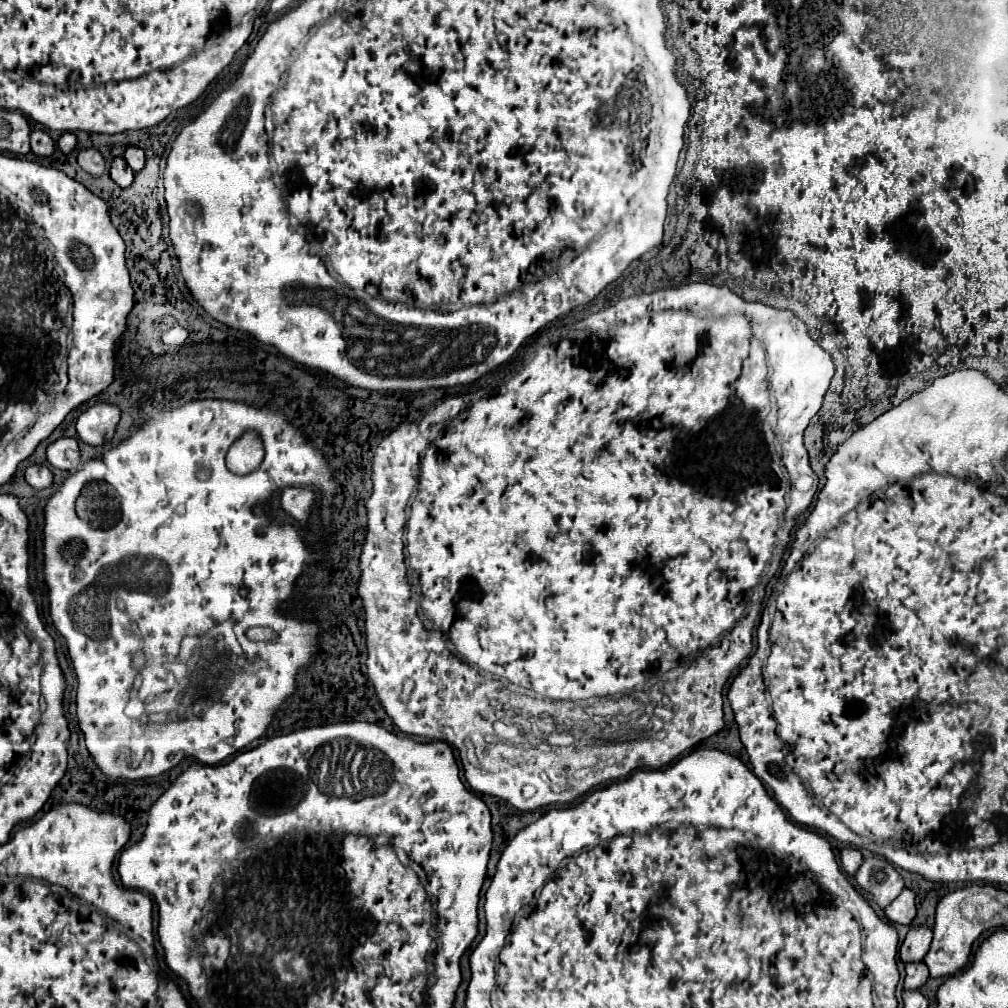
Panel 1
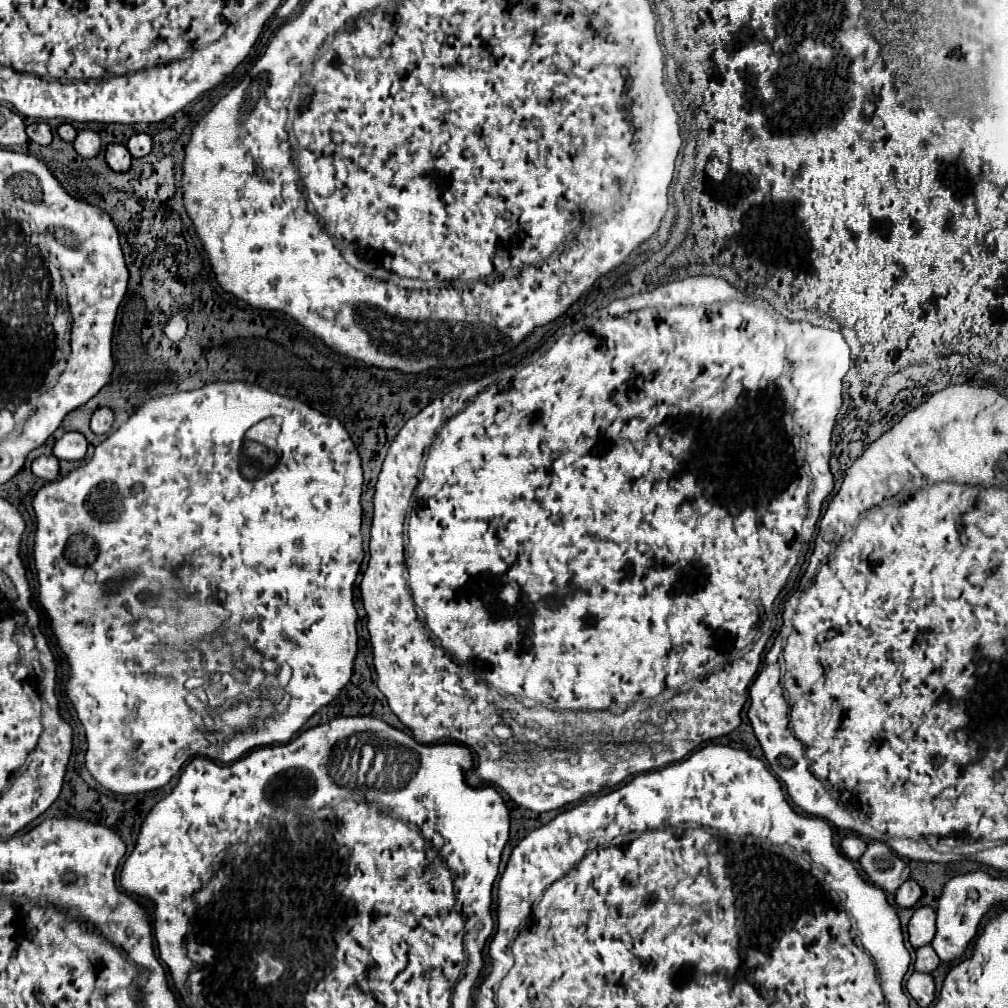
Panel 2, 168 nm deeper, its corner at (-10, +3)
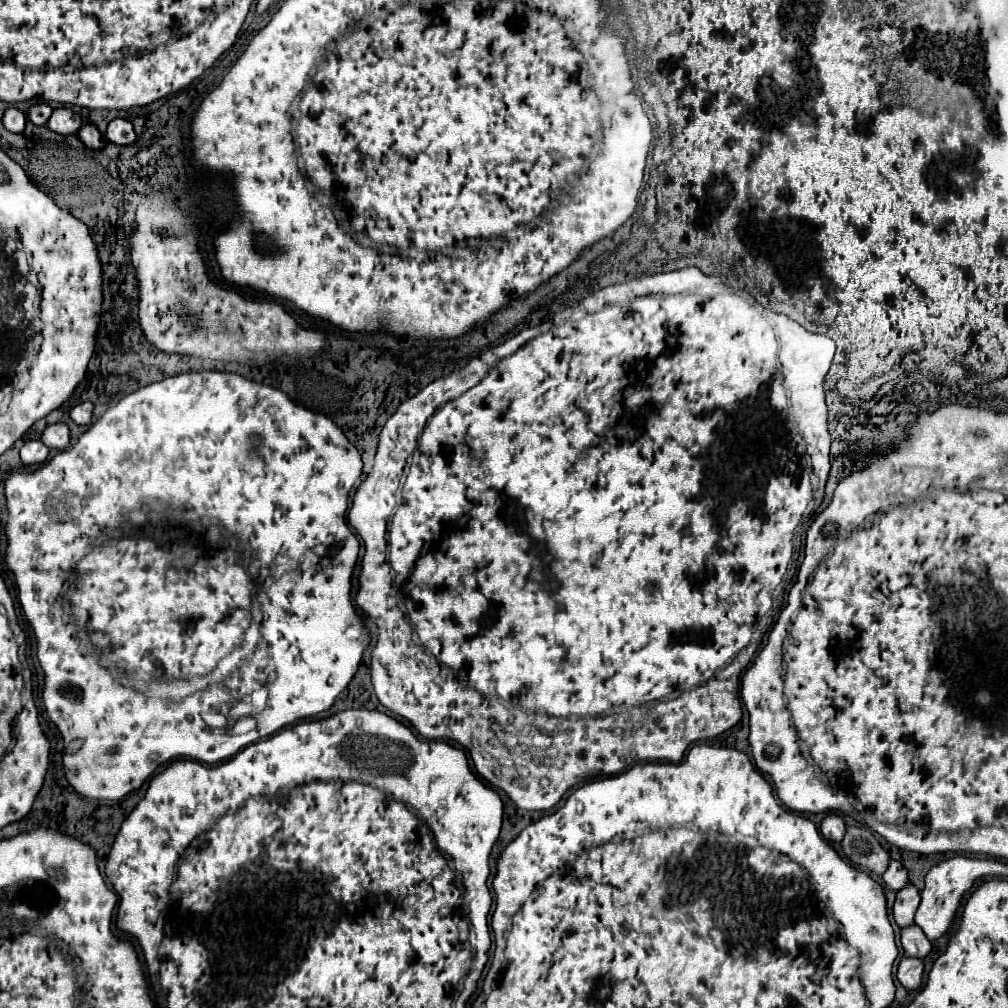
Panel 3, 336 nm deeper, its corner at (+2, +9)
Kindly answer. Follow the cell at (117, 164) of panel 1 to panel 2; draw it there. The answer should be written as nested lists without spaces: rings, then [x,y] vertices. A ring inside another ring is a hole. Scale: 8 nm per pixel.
[[[106,145],[106,163],[114,169],[114,171],[120,171],[120,173],[126,173],[130,171],[132,167],[132,157],[130,157],[130,151],[124,147],[124,145]]]

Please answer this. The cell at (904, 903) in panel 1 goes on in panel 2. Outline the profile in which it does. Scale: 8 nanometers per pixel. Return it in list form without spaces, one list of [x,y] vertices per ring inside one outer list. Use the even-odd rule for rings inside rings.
[[[908,879],[908,881],[898,889],[898,893],[896,893],[896,903],[898,903],[898,907],[912,909],[912,907],[920,901],[920,897],[922,897],[920,885],[918,885],[916,881]]]

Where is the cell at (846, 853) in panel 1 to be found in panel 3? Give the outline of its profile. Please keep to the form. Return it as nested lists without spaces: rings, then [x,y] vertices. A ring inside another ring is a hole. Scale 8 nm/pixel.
[[[828,813],[820,825],[820,831],[830,843],[840,843],[846,831],[846,821],[836,813]]]

